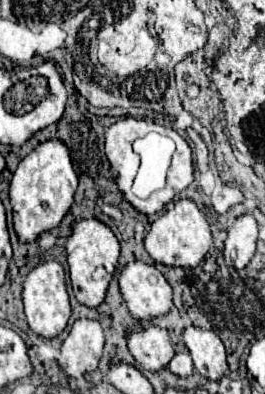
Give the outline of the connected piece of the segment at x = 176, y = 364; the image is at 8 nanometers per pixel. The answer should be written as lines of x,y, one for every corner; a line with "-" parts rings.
186,350
184,352
176,352
176,356
168,364
168,370
174,372
176,376
192,376
194,374
194,364
192,364
190,354

